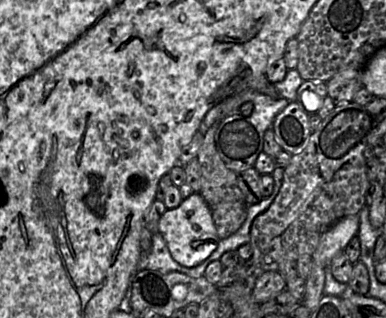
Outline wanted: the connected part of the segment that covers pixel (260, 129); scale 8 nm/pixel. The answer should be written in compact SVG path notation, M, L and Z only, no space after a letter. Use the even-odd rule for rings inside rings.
M297 68L288 69L285 78L281 82L274 84L281 98L275 99L251 89L246 89L238 95L227 97L224 102L217 103L206 113L198 131L205 134L208 128L218 124L215 132L216 150L226 167L236 174L240 174L250 167L254 167L258 155L263 151L266 130L272 128L275 117L290 101L296 101L297 90L303 81ZM247 101L251 101L254 104L254 109L249 116L244 116L240 113L239 108Z

